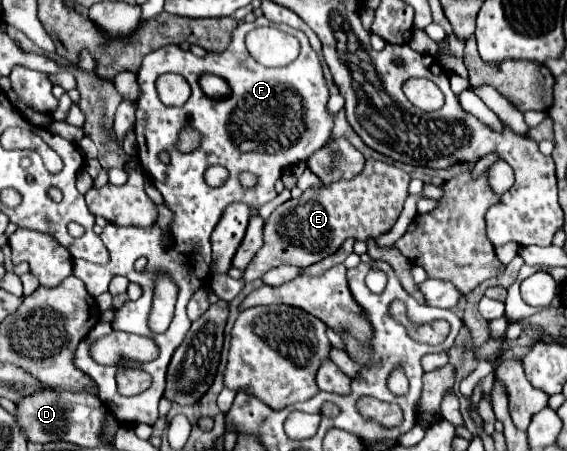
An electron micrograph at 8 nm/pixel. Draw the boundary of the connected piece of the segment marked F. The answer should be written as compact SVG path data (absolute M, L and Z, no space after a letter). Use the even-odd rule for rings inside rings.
M258 17L254 23L242 21L230 39L230 45L222 53L206 53L204 57L196 57L192 51L184 51L178 45L166 45L162 49L156 49L148 57L144 57L142 67L138 71L138 85L140 85L140 97L136 101L136 145L138 145L138 157L144 167L144 171L150 175L152 183L156 189L162 193L164 205L174 213L172 223L168 227L170 233L160 233L160 227L154 223L146 229L132 229L132 227L116 227L116 225L106 225L100 239L106 245L110 253L110 261L106 265L94 265L90 261L78 261L74 259L74 269L72 275L82 279L90 295L100 295L108 291L108 285L112 277L122 275L132 283L138 283L142 287L142 297L140 301L128 301L114 313L114 321L98 321L94 329L82 339L74 353L74 365L88 377L92 377L98 383L100 389L100 399L102 403L110 405L110 413L120 421L120 423L148 423L154 425L158 419L158 401L162 399L166 386L166 372L174 349L182 343L182 337L188 333L188 316L186 307L190 297L202 289L208 281L210 275L210 265L212 265L212 251L210 251L210 233L220 221L226 205L234 201L248 203L250 207L256 209L254 215L258 215L258 209L272 201L276 197L274 183L276 179L282 177L282 173L300 161L306 161L314 151L326 145L326 141L332 137L332 127L336 115L328 111L328 85L324 79L322 63L316 55L316 51L310 47L308 37L292 29L288 25L280 25L282 31L294 35L302 43L302 53L298 55L296 61L292 61L286 67L280 69L270 69L264 65L258 65L246 45L244 37L250 29L262 27L262 25L272 25L266 17ZM162 73L180 73L192 87L190 99L182 107L168 107L158 99L156 93L156 79ZM200 73L214 73L222 79L228 81L230 85L230 95L224 99L212 99L206 97L204 91L198 85L198 75ZM182 127L194 127L202 133L202 145L194 153L180 153L176 151L174 143ZM160 151L170 151L170 163L160 161ZM210 165L222 165L230 171L230 179L222 187L208 187L202 179L202 173ZM240 173L252 173L256 175L256 185L252 189L242 187L240 183ZM164 237L170 237L166 243ZM138 257L148 259L148 271L136 273L134 271L134 261ZM182 261L188 261L192 270L182 270ZM154 271L164 271L168 273L180 287L178 293L178 303L174 311L174 319L167 331L161 334L153 334L146 321L150 313L150 303L152 303L152 273ZM110 331L130 331L136 335L146 335L154 339L154 343L160 349L160 355L154 361L148 363L138 363L138 361L124 361L122 366L98 365L92 361L92 357L86 357L86 345L94 343L98 337L108 335ZM118 367L128 367L142 369L152 377L150 387L136 395L136 397L116 397L116 373Z

